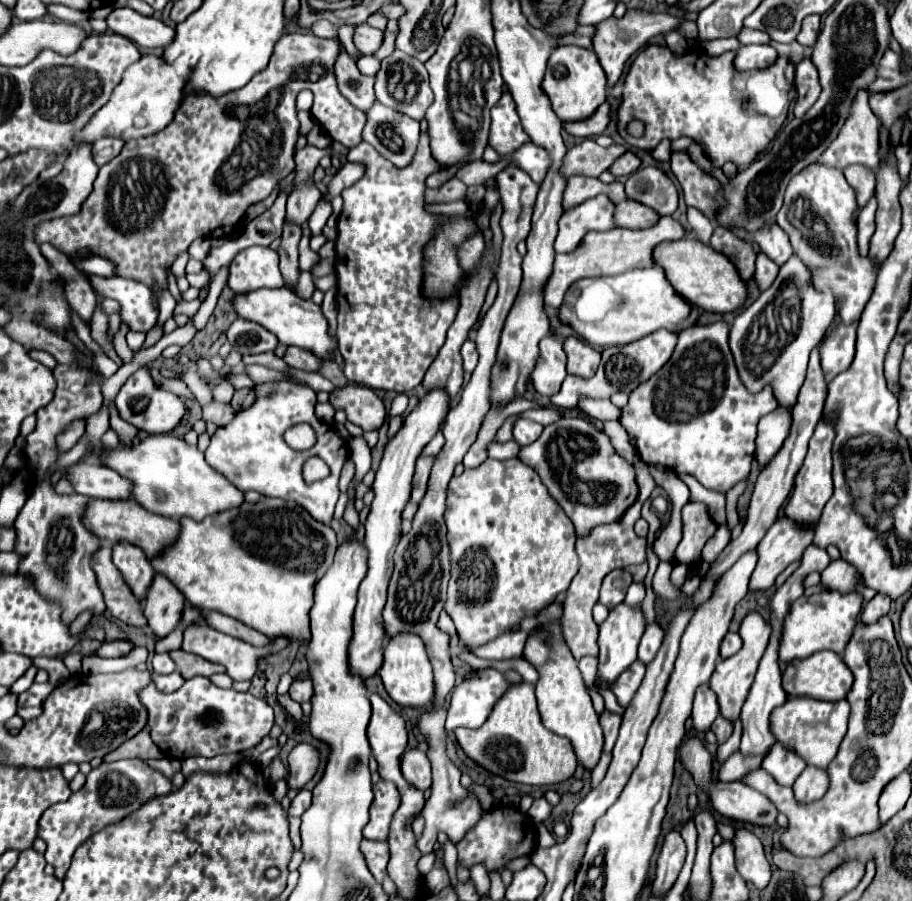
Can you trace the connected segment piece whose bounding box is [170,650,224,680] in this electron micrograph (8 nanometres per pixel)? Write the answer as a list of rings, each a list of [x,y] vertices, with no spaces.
[[[172,650],[170,658],[176,664],[176,670],[180,672],[180,676],[194,678],[194,676],[212,676],[216,672],[224,672],[224,668],[220,664],[212,664],[196,654],[188,654],[184,650]]]

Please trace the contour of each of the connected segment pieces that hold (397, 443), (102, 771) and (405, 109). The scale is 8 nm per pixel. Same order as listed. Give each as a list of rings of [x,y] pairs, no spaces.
[[[444,390],[428,392],[420,404],[406,416],[402,430],[386,444],[384,458],[376,472],[376,480],[372,484],[374,502],[370,506],[370,514],[366,520],[366,536],[364,546],[368,550],[368,574],[358,590],[358,606],[354,612],[354,636],[348,646],[348,664],[350,672],[368,680],[374,678],[384,662],[384,620],[382,608],[388,596],[388,580],[392,576],[392,552],[400,540],[400,514],[410,498],[410,482],[414,476],[414,462],[420,456],[422,448],[434,438],[442,420],[448,414],[448,394]]]
[[[118,760],[102,762],[86,776],[86,784],[74,792],[66,802],[48,808],[38,824],[38,836],[46,842],[46,862],[54,866],[58,880],[64,878],[74,850],[104,826],[122,820],[130,812],[138,810],[144,802],[156,796],[164,796],[172,790],[172,782],[158,770],[150,768],[144,760]]]
[[[396,48],[380,62],[380,70],[376,72],[376,98],[398,112],[412,116],[414,120],[422,120],[426,108],[432,104],[432,90],[428,86],[428,72],[424,64]]]

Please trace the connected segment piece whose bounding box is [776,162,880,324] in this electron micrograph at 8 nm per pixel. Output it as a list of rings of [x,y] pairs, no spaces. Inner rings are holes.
[[[810,164],[804,168],[804,172],[798,172],[784,196],[784,206],[780,208],[776,222],[778,226],[790,236],[794,252],[812,268],[812,280],[816,282],[814,286],[818,290],[828,290],[836,298],[840,298],[840,318],[842,324],[856,324],[860,320],[860,314],[864,310],[864,304],[868,302],[872,288],[876,284],[876,276],[880,270],[875,260],[868,257],[860,258],[858,248],[856,248],[856,222],[854,222],[854,212],[856,212],[856,192],[854,188],[846,182],[842,172],[836,172],[836,168],[824,168],[824,164]]]

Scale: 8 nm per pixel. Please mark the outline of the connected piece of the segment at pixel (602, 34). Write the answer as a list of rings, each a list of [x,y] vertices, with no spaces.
[[[630,8],[626,10],[626,14],[622,18],[610,16],[608,20],[602,20],[600,24],[596,24],[596,34],[594,34],[594,52],[606,72],[608,78],[608,86],[612,88],[616,84],[616,80],[620,78],[624,64],[628,62],[630,56],[634,56],[642,46],[646,46],[646,42],[652,36],[658,36],[662,32],[668,32],[672,28],[676,28],[678,24],[682,24],[684,20],[696,20],[696,14],[688,14],[686,18],[674,18],[666,12],[650,12],[650,10],[638,10],[638,8]]]

